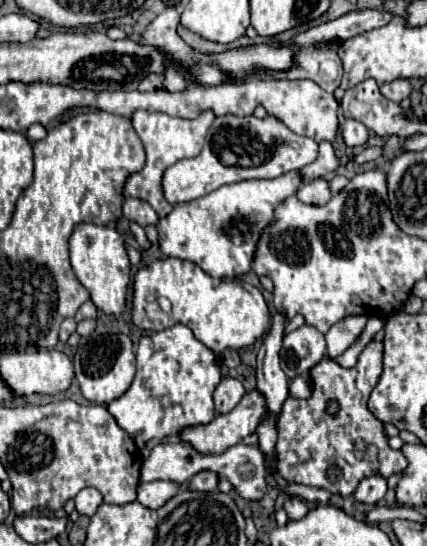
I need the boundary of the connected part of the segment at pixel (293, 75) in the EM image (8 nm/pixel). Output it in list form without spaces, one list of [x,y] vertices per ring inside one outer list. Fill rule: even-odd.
[[[323,47],[323,49],[301,49],[295,57],[295,67],[291,71],[269,71],[269,79],[311,79],[327,93],[333,93],[343,75],[343,65],[337,55],[337,49]]]

